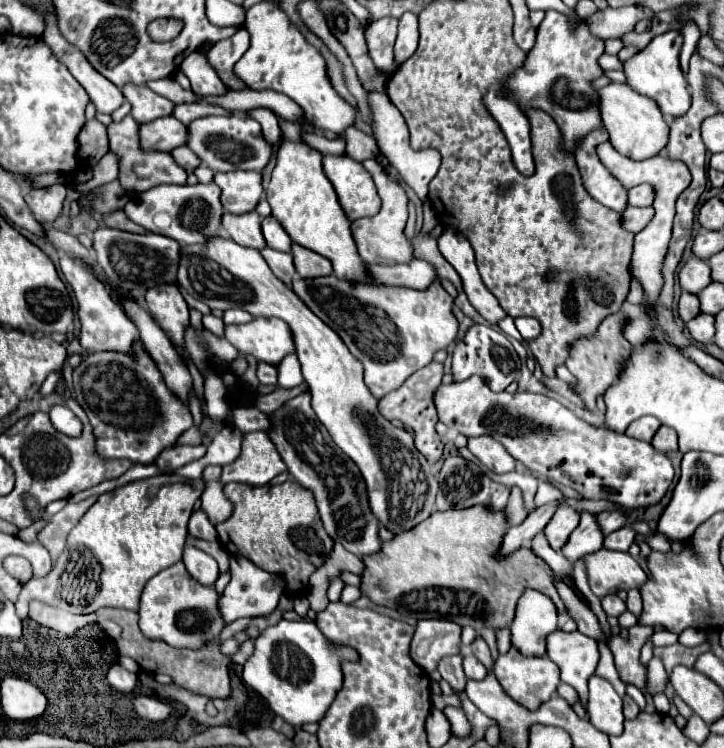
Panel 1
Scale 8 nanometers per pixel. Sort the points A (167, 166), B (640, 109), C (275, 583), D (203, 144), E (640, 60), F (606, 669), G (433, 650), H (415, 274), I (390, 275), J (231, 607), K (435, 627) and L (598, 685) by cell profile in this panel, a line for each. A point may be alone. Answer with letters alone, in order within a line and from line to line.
A
B
C J
D
E
F
G K
H I
L

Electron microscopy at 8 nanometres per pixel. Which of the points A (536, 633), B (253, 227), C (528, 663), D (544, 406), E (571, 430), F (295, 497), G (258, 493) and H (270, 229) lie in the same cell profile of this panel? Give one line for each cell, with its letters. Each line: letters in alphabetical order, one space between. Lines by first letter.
A
B
C
D E
F G
H

